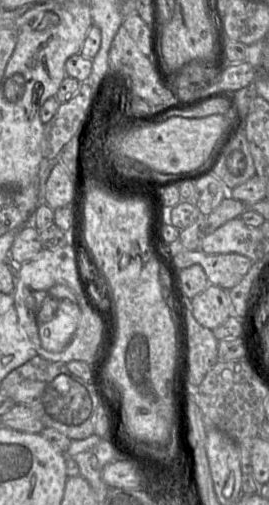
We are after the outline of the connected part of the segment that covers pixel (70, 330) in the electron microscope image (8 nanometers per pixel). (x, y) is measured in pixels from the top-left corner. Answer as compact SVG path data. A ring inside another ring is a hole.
M57 299L58 308L53 318L39 321L38 332L42 347L52 353L61 352L71 342L80 319L77 303L68 299Z

